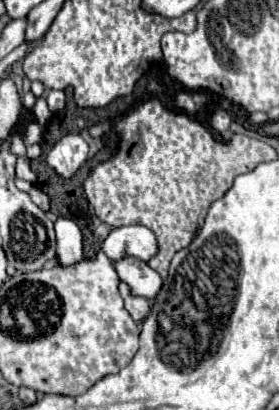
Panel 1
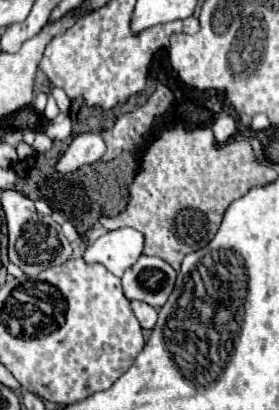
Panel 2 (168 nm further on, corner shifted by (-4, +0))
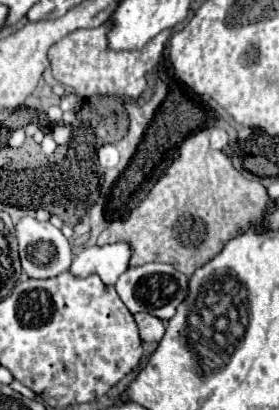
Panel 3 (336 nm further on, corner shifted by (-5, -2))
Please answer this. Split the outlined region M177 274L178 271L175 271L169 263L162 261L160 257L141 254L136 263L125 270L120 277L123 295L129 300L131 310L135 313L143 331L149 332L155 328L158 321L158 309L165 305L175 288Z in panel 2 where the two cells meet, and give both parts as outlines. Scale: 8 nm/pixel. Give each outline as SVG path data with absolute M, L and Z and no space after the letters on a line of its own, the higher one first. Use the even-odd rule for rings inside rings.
M142 255L120 277L129 302L141 301L159 309L175 288L178 271L160 257Z
M141 301L130 302L130 305L143 331L149 332L155 328L158 321L158 309L151 307L151 305L146 305Z

